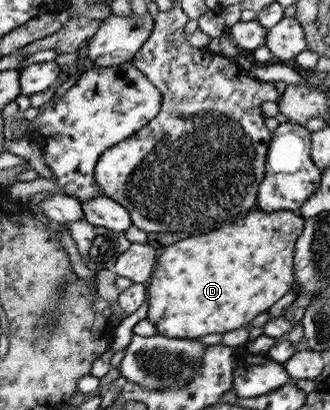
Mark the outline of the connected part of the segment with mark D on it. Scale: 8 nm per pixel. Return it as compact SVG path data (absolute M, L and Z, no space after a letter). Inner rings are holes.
M257 210L249 213L248 216L243 217L242 220L234 222L234 224L227 224L220 228L209 232L208 234L189 236L180 241L176 241L170 244L162 254L160 254L155 262L154 270L152 271L151 277L149 278L146 285L147 288L147 299L148 299L148 312L147 320L150 321L162 336L168 338L185 338L185 339L199 339L206 334L224 334L231 330L248 325L249 322L262 314L262 312L268 311L270 306L276 304L284 294L291 290L295 279L294 274L294 249L295 242L300 234L303 233L305 219L300 214L292 213L291 211L277 211L266 213L264 211Z

